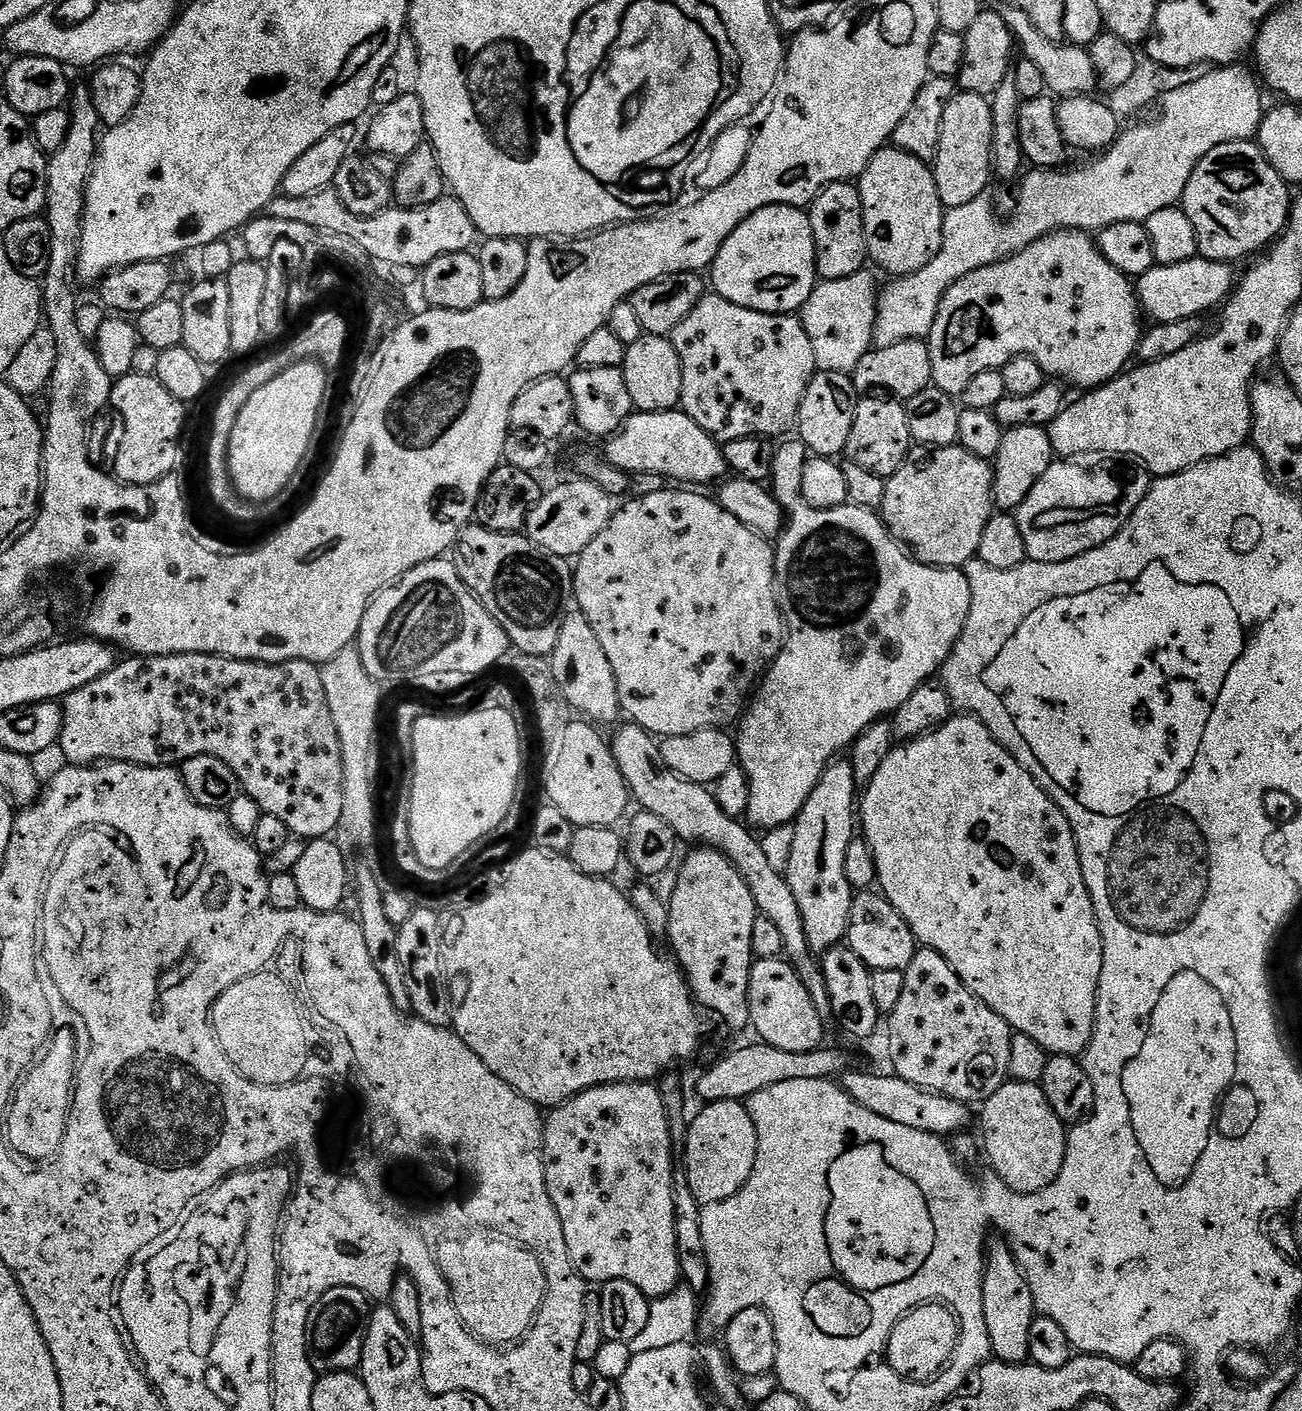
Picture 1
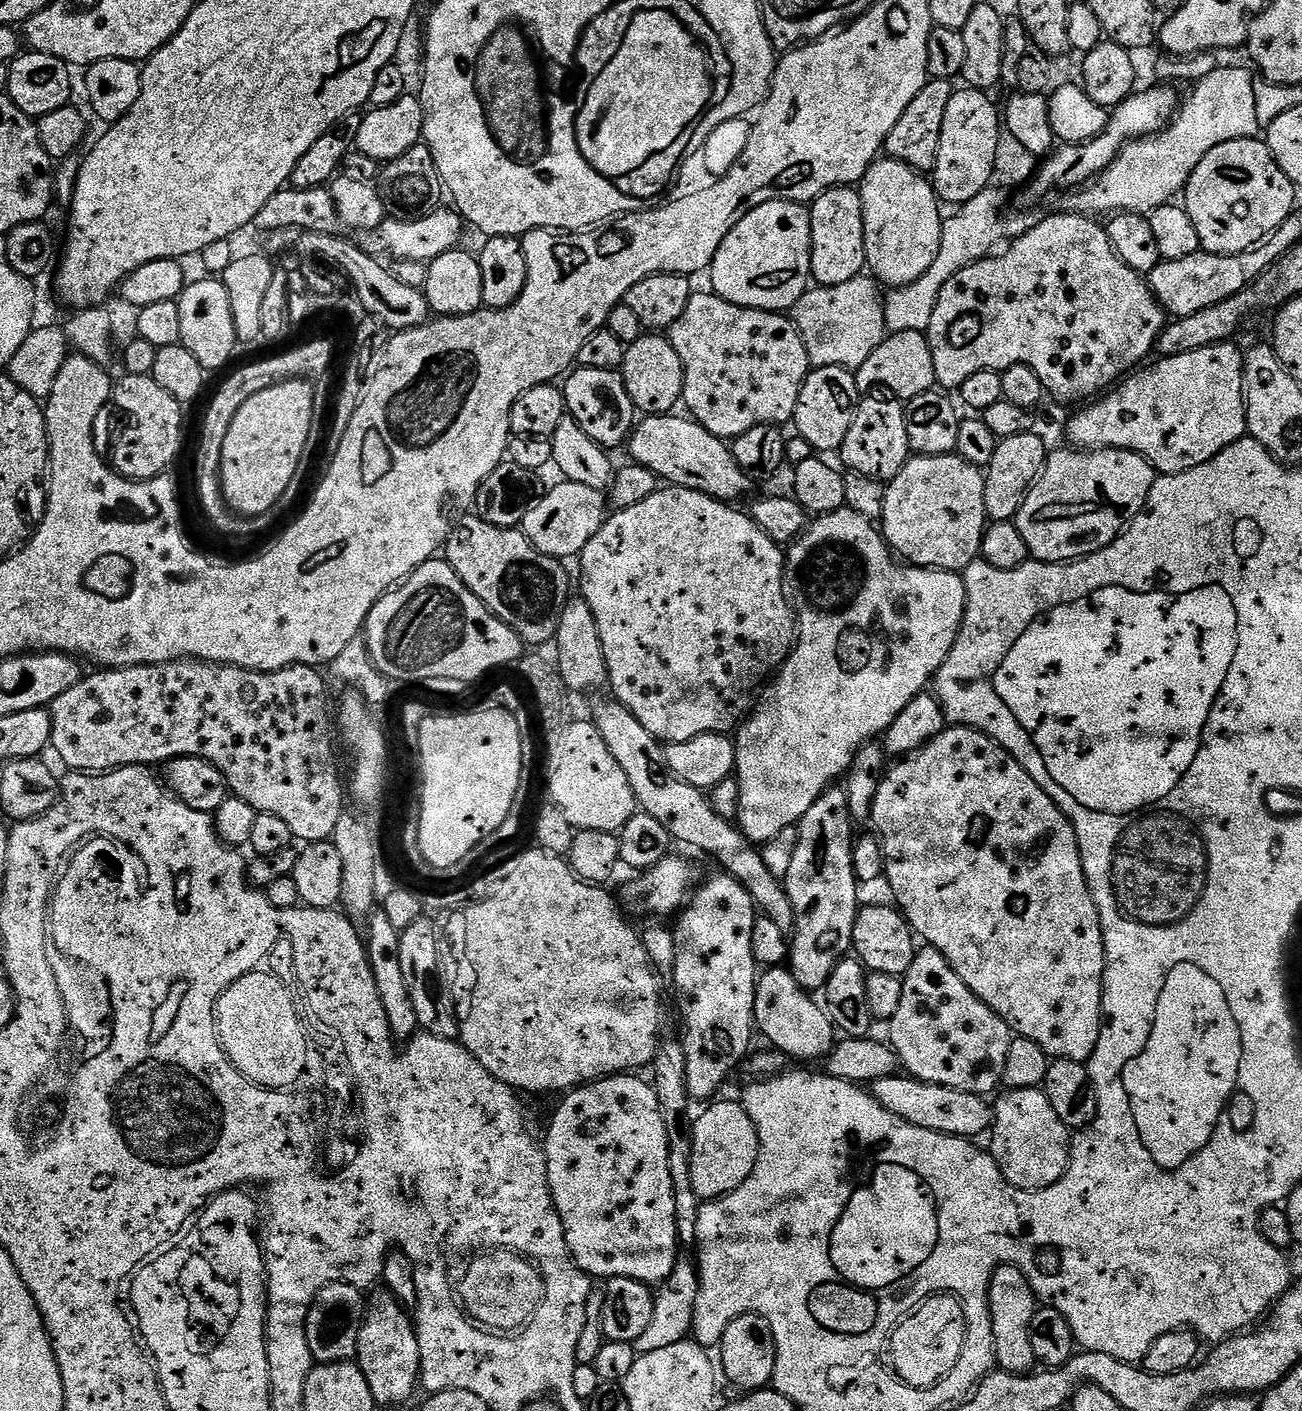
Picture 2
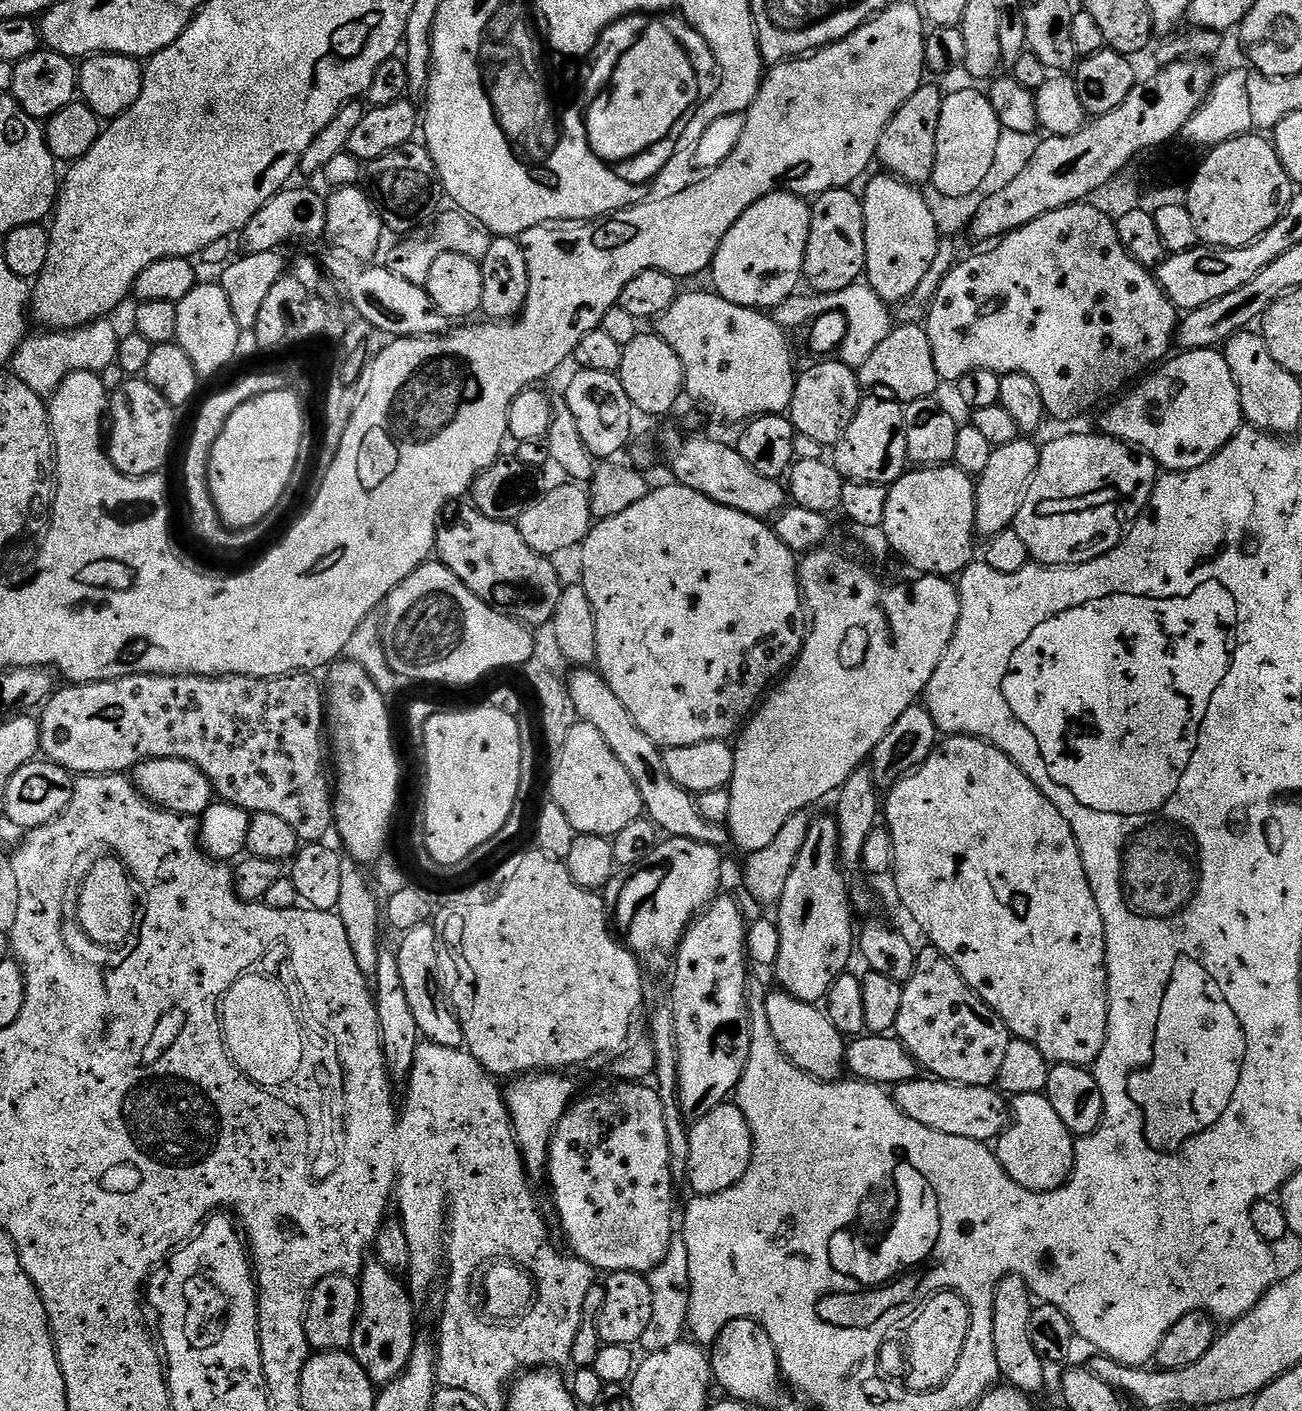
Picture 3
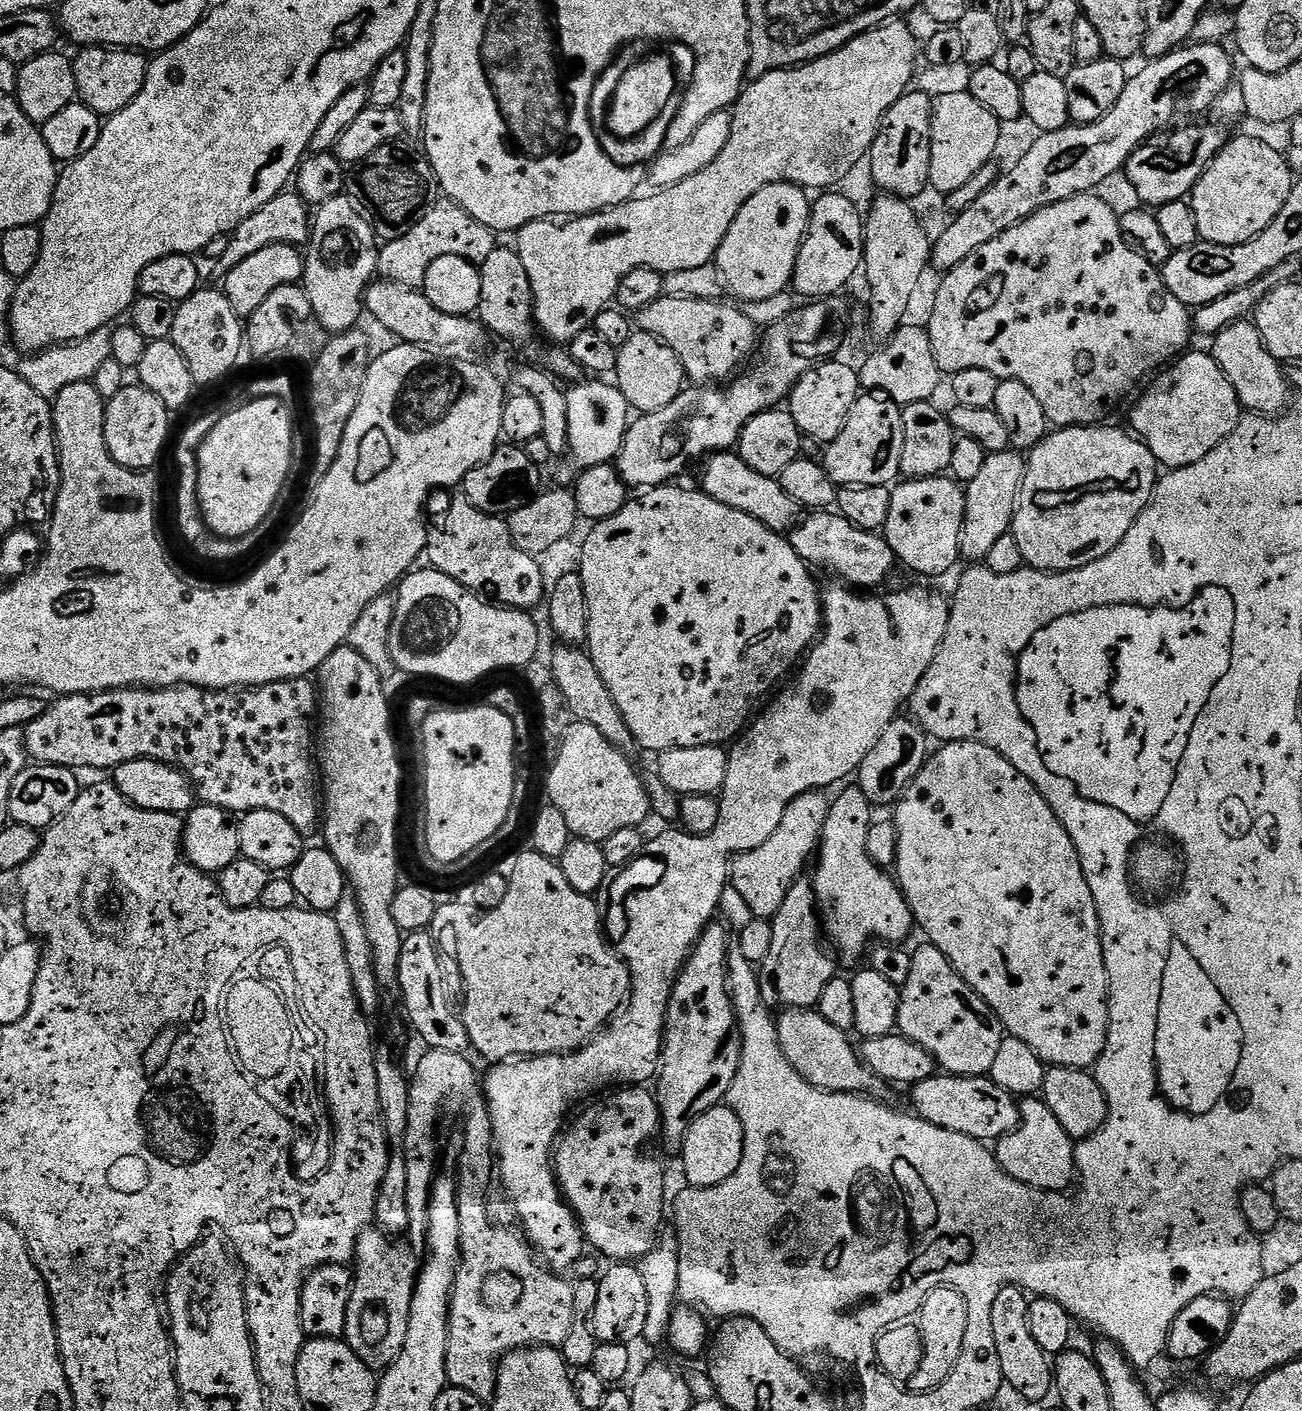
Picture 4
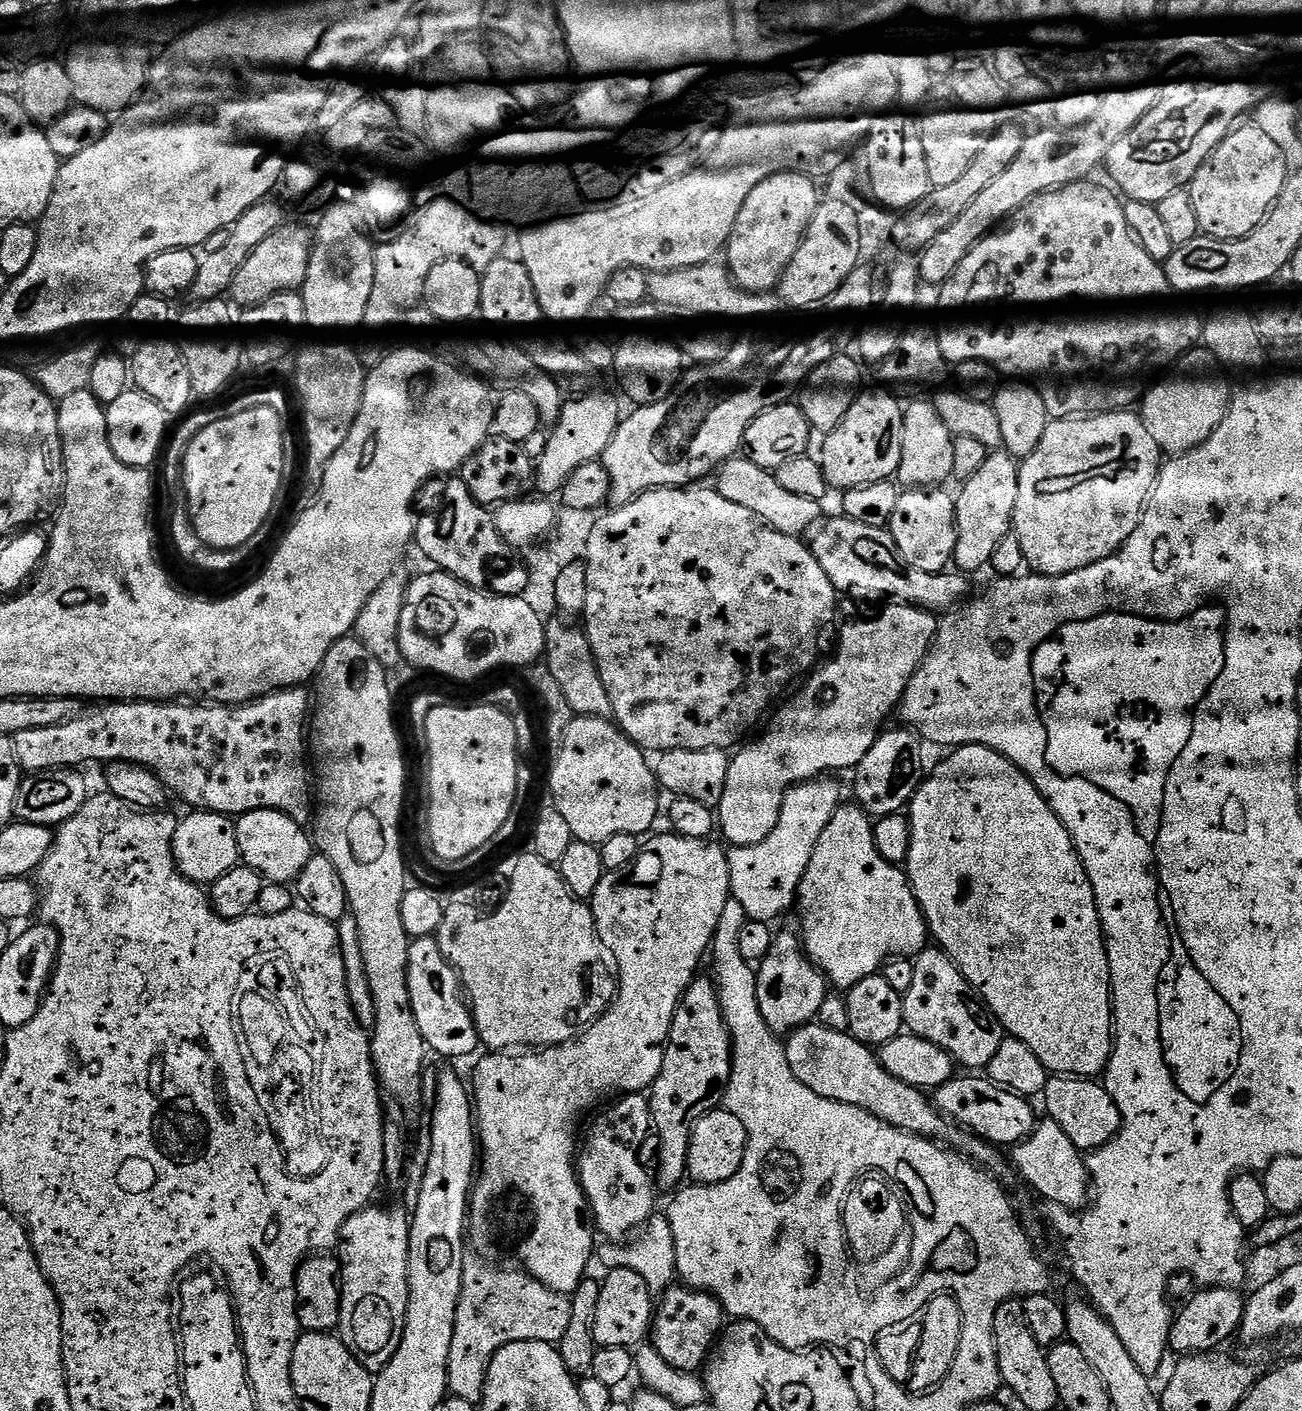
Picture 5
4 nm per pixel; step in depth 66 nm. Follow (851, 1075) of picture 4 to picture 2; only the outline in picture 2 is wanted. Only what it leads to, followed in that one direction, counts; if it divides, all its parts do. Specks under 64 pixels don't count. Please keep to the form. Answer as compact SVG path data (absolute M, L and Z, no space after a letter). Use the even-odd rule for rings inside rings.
M787 967L764 968L759 973L756 982L756 997L754 998L756 1028L759 1035L761 1032L772 1043L769 1045L775 1051L783 1052L793 1061L820 1062L832 1051L834 1029L827 1011L819 1003L816 1005L808 996L811 995L797 983Z

